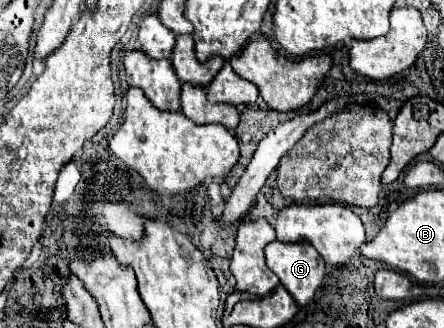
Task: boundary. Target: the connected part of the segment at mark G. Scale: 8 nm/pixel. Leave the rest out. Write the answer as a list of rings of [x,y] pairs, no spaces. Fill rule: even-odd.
[[[270,241],[266,245],[266,263],[298,305],[306,305],[314,297],[326,271],[324,259],[308,241]]]

